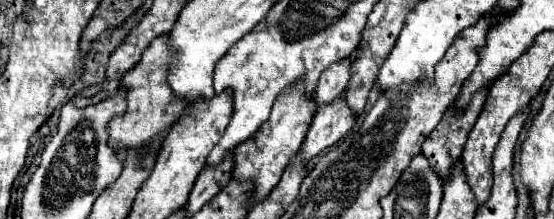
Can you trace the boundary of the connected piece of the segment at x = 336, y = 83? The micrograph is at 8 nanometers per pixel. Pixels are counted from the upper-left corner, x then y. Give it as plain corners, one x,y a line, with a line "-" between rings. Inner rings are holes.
346,59
346,63
338,63
338,67
328,67
322,73
322,79
318,81
318,87
314,91
314,103
320,107
338,99
346,89
348,75
350,75
350,59

